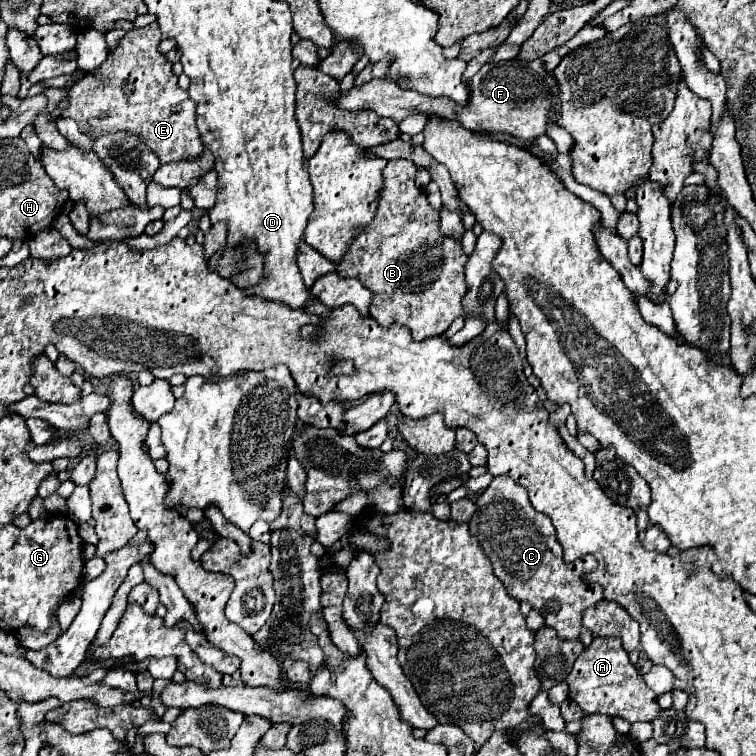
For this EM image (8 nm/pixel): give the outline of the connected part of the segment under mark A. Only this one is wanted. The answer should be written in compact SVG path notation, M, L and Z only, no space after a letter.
M595 639L589 649L585 649L569 677L569 699L575 701L583 713L601 713L601 715L619 715L629 723L635 721L653 721L661 707L657 703L657 695L647 687L643 675L631 665L627 651L623 651L619 639Z

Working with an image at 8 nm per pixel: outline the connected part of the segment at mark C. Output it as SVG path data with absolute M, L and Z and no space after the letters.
M507 475L495 477L475 499L475 507L469 521L469 533L479 539L481 549L493 565L493 573L503 581L507 595L519 603L527 601L535 611L541 611L545 625L555 629L559 639L579 639L583 611L603 601L603 589L581 577L585 571L597 567L595 557L585 555L573 563L565 563L551 519L537 513L529 503L527 491L513 483L513 479L507 479Z

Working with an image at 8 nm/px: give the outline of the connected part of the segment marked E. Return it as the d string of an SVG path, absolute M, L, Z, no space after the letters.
M157 23L127 31L119 45L109 49L107 59L69 89L69 105L63 109L61 119L75 119L79 129L91 139L103 133L135 133L139 143L145 143L159 157L161 165L195 161L203 153L203 143L195 127L195 103L177 85L171 63L157 49L159 41L161 31Z

